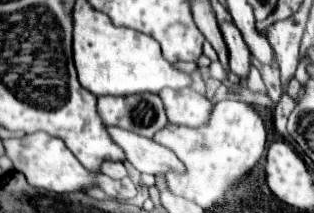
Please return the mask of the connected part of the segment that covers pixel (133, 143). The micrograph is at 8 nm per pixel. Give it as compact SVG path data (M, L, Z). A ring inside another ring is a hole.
M107 127L109 137L123 149L125 159L141 173L167 173L167 171L181 171L181 163L177 163L177 157L155 143L153 139L141 137L137 133L131 133L121 127Z

